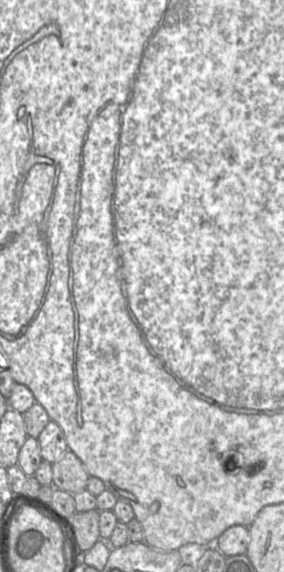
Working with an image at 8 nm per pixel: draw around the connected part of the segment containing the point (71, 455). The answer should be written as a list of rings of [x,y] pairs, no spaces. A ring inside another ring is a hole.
[[[72,450],[52,464],[52,480],[54,488],[71,494],[83,491],[87,487],[90,475],[84,464]]]

